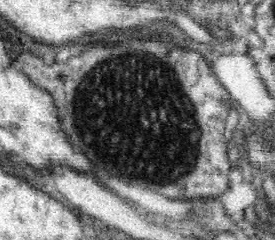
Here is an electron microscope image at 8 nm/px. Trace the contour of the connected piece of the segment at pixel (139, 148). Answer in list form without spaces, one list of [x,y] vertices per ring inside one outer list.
[[[132,34],[132,38],[128,38],[128,40],[119,38],[116,44],[108,48],[104,48],[99,41],[94,42],[94,44],[86,46],[86,50],[80,56],[74,56],[74,58],[67,57],[64,61],[59,62],[55,60],[56,64],[54,66],[46,66],[44,61],[36,58],[36,56],[22,54],[18,58],[16,67],[26,74],[38,88],[43,88],[53,98],[53,103],[57,108],[61,130],[65,132],[67,139],[78,150],[86,150],[84,153],[86,155],[90,154],[88,157],[90,159],[94,158],[94,164],[97,164],[97,167],[102,168],[103,171],[110,170],[110,174],[118,174],[118,178],[126,178],[126,182],[134,185],[138,184],[142,190],[152,190],[156,194],[164,194],[167,198],[172,198],[180,202],[186,199],[196,200],[200,198],[213,199],[220,197],[230,188],[228,186],[228,175],[233,169],[228,159],[226,141],[224,141],[225,118],[228,115],[228,111],[234,107],[235,102],[233,98],[223,88],[220,82],[218,82],[207,60],[200,53],[197,53],[196,50],[192,50],[190,47],[178,49],[178,46],[174,45],[168,37],[165,39],[160,37],[158,39],[158,37],[150,35],[149,37],[152,37],[150,40],[134,40],[134,36],[136,34]]]

